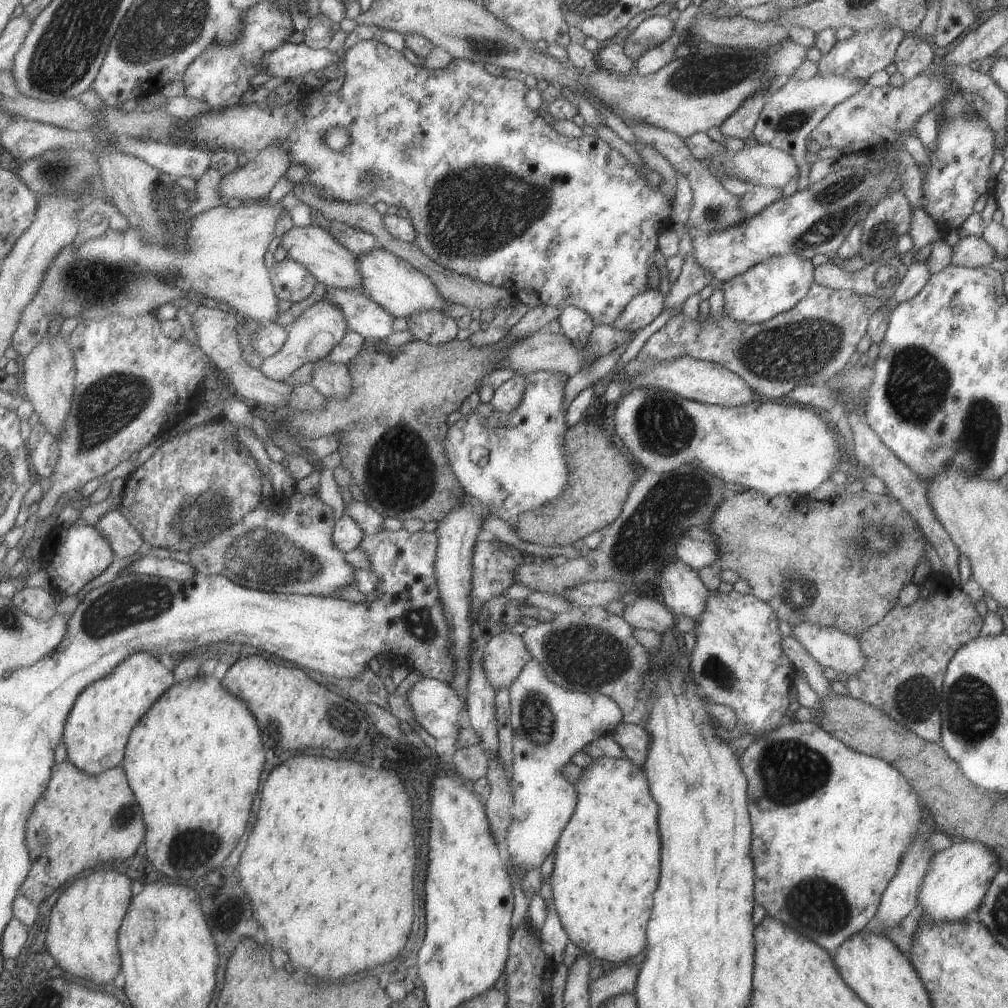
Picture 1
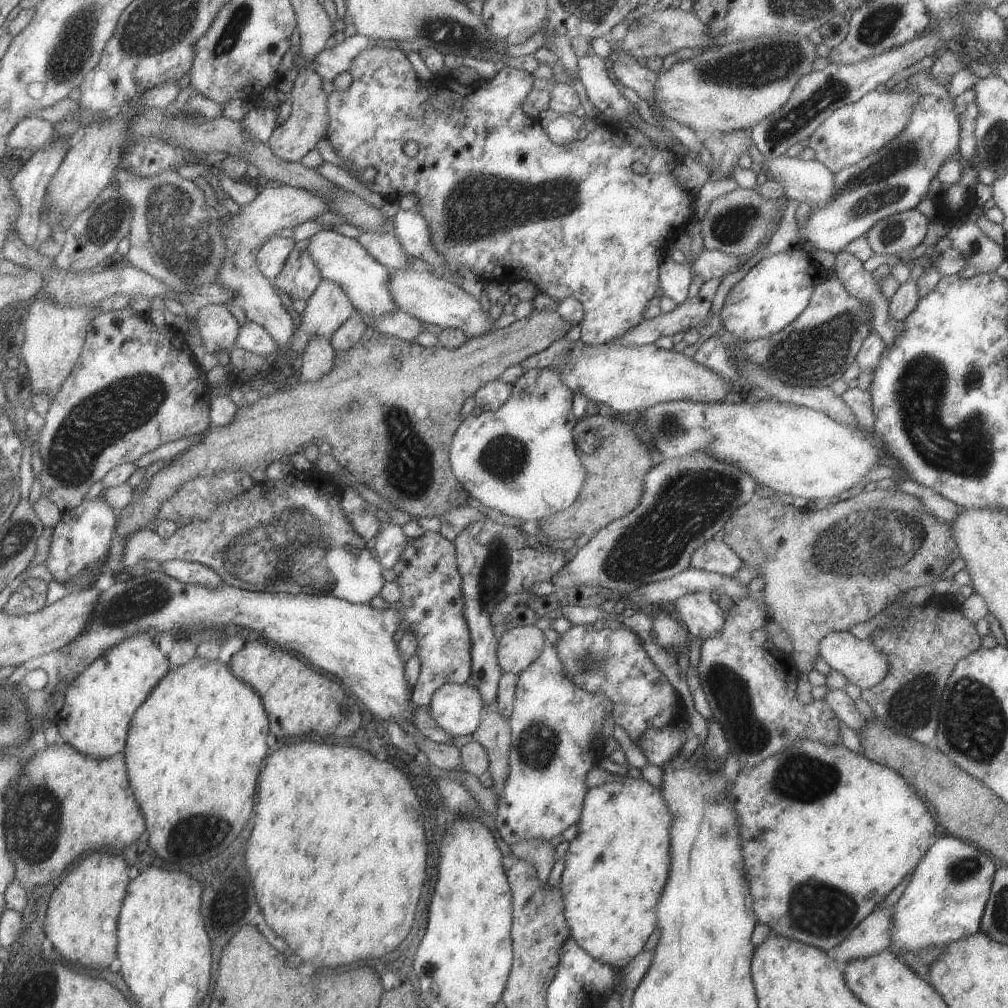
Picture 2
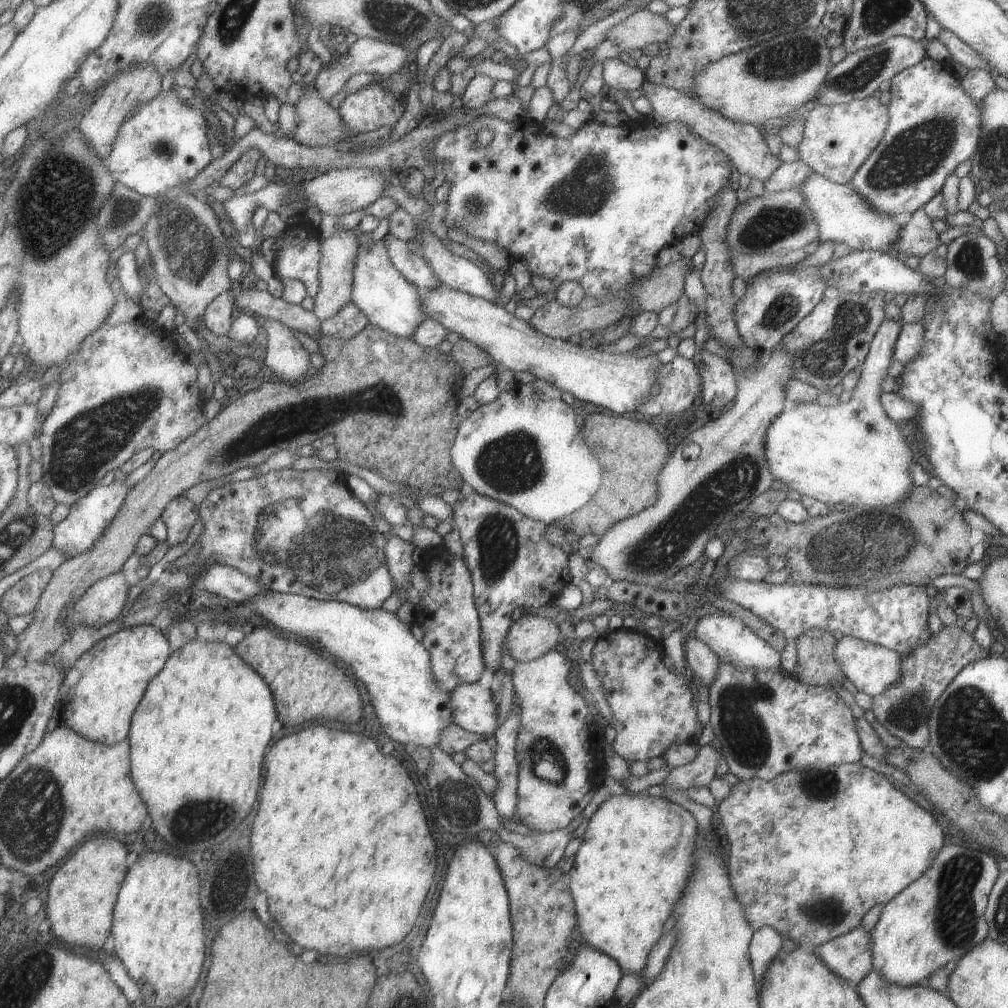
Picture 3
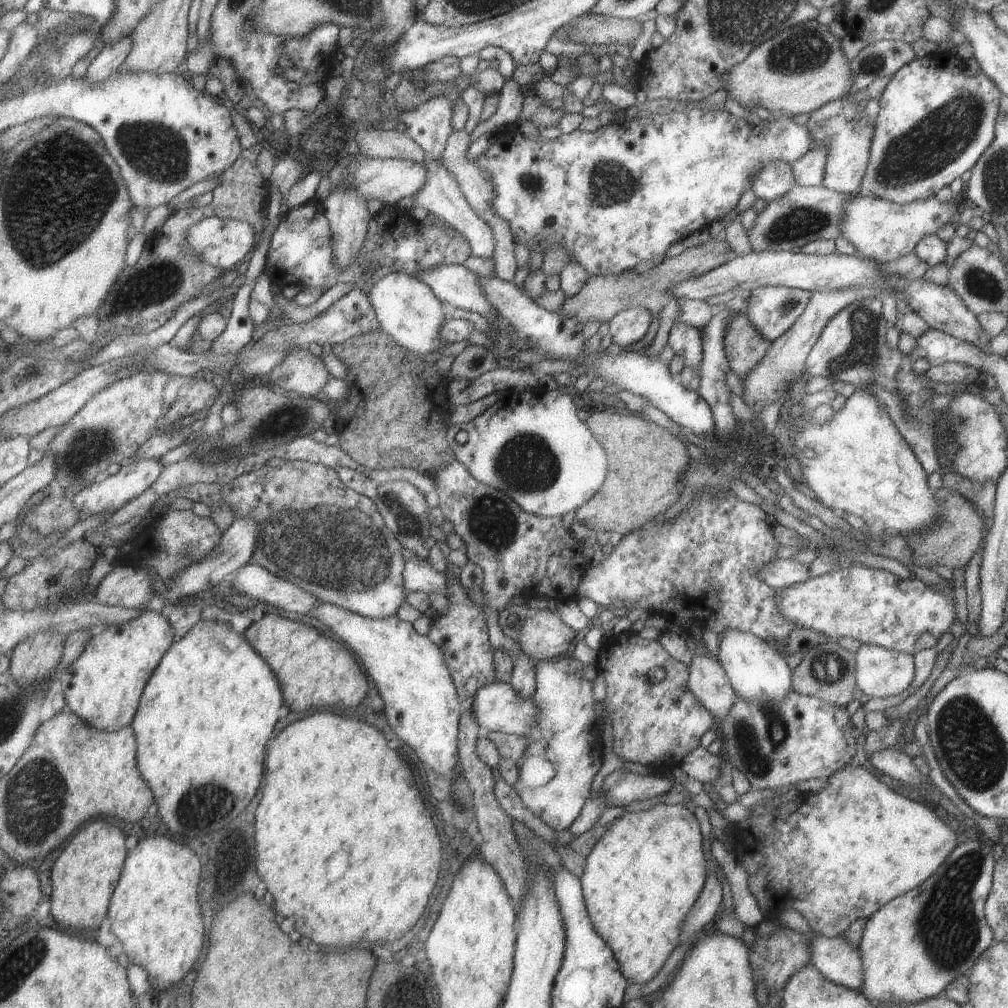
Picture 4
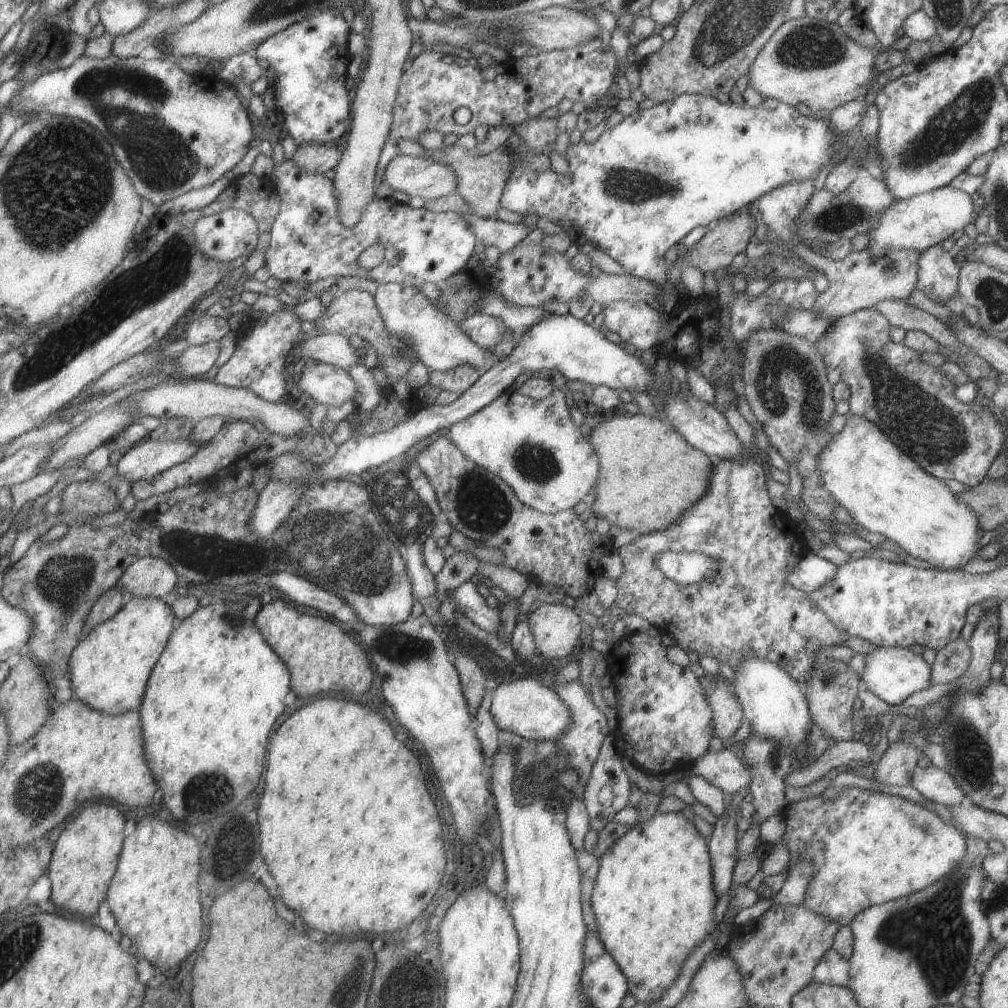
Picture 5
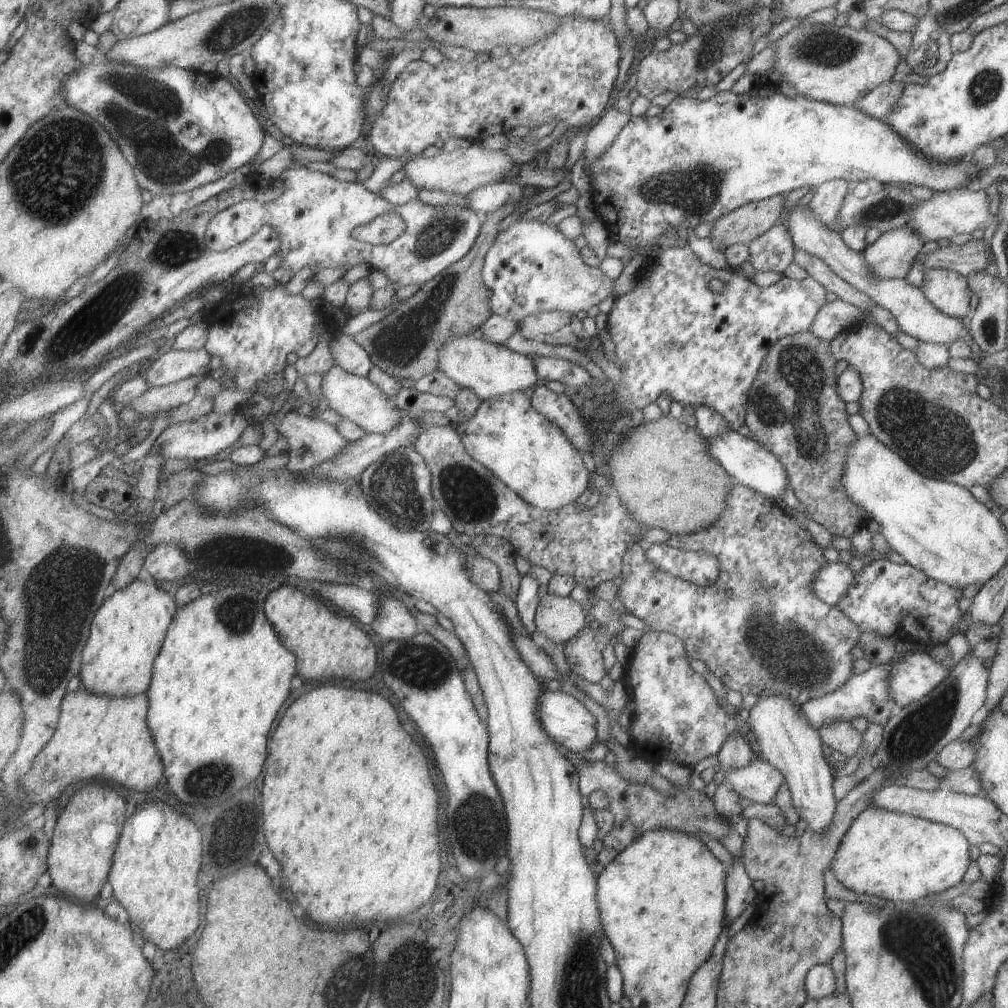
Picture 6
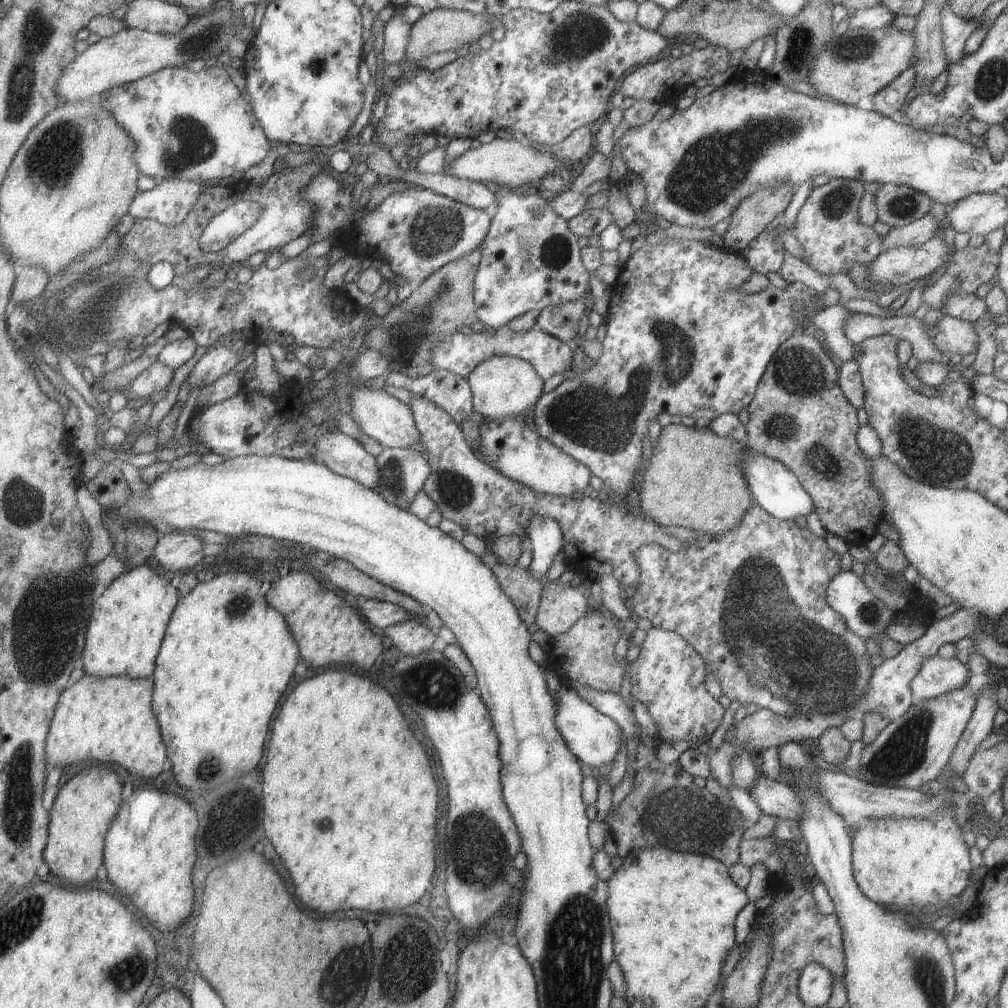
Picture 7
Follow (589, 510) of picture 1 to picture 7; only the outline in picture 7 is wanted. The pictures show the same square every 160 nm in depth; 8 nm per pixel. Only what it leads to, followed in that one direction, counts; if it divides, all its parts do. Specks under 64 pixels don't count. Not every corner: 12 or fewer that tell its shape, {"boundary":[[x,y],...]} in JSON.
{"boundary":[[660,428],[638,506],[718,535],[755,503],[747,446]]}

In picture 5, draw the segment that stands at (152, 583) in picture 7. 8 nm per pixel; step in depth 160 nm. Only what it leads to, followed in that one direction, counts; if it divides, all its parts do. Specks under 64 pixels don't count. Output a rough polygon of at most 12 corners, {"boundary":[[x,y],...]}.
{"boundary":[[129,597],[73,652],[73,695],[111,716],[140,709],[181,620]]}

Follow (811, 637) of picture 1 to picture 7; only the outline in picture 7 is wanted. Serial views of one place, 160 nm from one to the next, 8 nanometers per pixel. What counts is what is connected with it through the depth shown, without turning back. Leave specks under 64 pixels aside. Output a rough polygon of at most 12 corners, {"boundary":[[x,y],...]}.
{"boundary":[[955,657],[926,658],[909,681],[921,700],[960,687],[971,678]]}

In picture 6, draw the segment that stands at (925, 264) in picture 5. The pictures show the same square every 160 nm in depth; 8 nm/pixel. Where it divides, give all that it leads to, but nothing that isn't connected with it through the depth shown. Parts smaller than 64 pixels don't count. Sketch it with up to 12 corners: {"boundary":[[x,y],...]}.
{"boundary":[[926,270],[919,281],[934,308],[954,319],[971,316],[965,277]]}

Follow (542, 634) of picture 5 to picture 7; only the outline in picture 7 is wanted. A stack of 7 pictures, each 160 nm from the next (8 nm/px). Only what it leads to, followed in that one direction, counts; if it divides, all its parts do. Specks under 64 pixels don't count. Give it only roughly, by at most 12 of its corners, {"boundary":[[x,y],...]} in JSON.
{"boundary":[[549,581],[534,624],[549,638],[589,606],[572,584]]}

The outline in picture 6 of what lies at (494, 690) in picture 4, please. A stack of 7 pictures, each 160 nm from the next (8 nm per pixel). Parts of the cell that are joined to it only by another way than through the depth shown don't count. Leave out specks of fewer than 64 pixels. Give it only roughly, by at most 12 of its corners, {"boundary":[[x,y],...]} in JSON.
{"boundary":[[543,687],[541,728],[577,755],[595,740],[595,717],[571,694]]}

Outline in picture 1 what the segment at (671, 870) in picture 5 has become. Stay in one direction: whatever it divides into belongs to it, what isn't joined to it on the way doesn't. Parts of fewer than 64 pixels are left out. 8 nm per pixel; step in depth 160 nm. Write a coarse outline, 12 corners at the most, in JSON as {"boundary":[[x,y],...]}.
{"boundary":[[627,757],[594,758],[546,875],[595,962],[646,947],[657,804]]}

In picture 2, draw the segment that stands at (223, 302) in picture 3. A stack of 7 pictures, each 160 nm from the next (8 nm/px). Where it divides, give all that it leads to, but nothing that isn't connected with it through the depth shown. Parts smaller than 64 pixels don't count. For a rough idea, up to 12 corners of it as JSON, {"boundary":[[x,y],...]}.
{"boundary":[[225,305],[195,319],[203,348],[237,354],[239,322]]}

